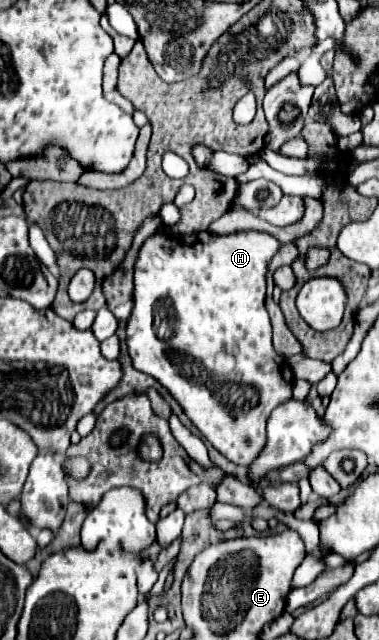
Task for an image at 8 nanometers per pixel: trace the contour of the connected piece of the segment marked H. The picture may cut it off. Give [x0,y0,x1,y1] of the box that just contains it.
[125,230,293,466]

